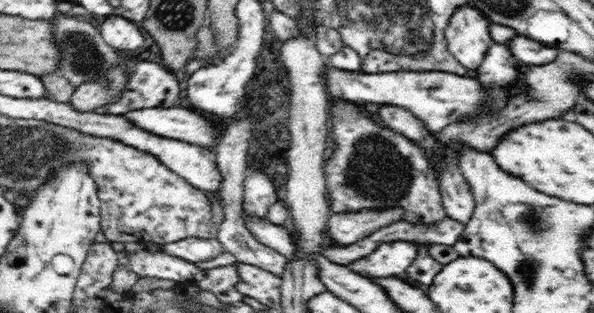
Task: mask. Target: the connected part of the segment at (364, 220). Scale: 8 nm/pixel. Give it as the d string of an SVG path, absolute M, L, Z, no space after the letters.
M394 206L386 210L360 210L360 212L333 213L327 229L331 245L350 246L383 226L401 220L403 208Z

